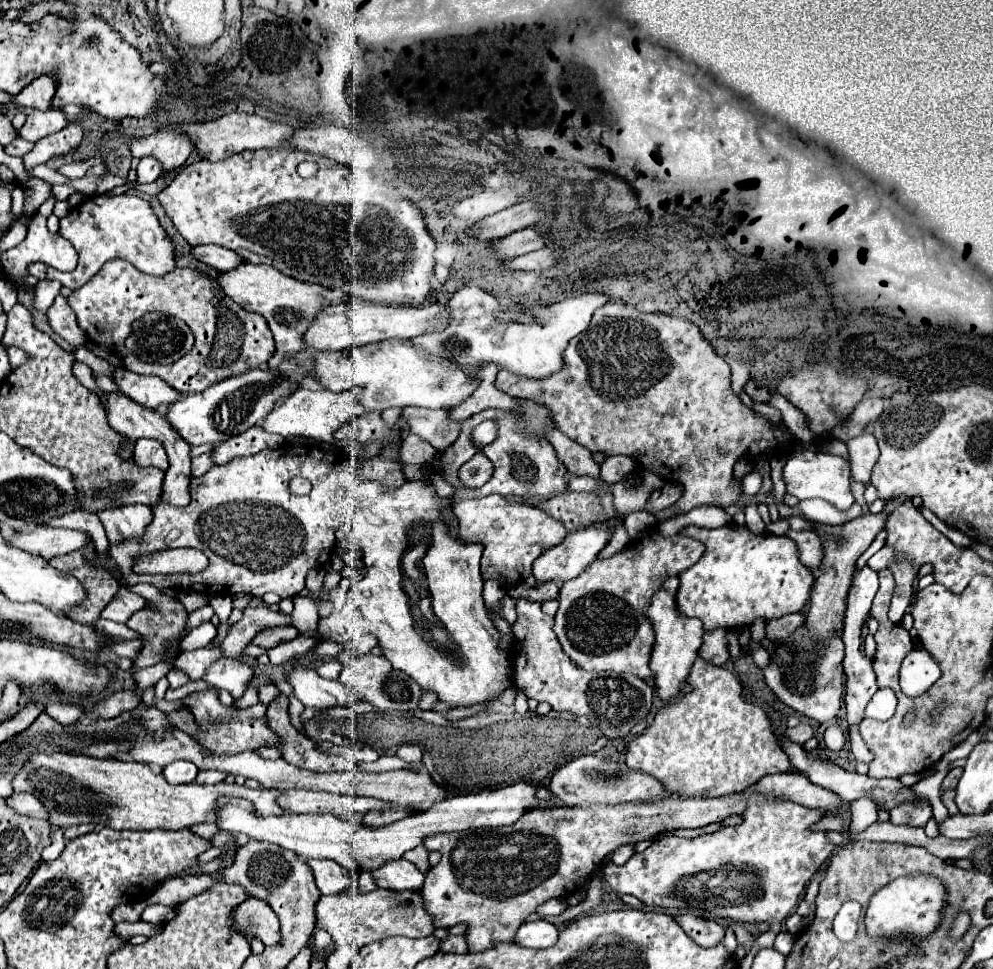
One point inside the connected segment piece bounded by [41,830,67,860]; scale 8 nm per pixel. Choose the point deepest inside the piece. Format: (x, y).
(58, 841)

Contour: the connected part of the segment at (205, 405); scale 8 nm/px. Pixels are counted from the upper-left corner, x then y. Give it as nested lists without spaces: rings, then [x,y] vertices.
[[[295,360],[283,364],[277,372],[273,370],[249,370],[247,374],[239,374],[237,378],[227,378],[203,392],[187,394],[179,398],[175,404],[169,406],[169,412],[165,414],[171,428],[191,446],[201,444],[219,444],[229,440],[231,436],[237,436],[251,426],[255,426],[259,420],[263,420],[273,406],[289,396],[291,388],[297,388],[299,382],[307,376],[309,362],[305,366],[297,366]]]

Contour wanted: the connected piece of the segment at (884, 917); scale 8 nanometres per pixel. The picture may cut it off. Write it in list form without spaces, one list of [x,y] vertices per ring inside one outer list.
[[[931,876],[897,878],[887,888],[881,888],[869,902],[865,912],[867,934],[873,938],[897,938],[897,936],[925,936],[937,928],[939,910],[943,906],[943,884]]]

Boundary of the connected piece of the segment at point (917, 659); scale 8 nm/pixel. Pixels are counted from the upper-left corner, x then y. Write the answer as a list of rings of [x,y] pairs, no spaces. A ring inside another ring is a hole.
[[[915,648],[901,664],[901,690],[907,696],[919,696],[941,678],[937,660],[923,648]]]

